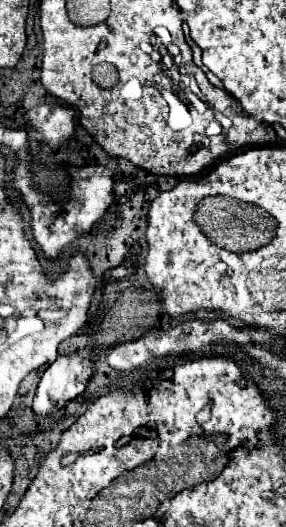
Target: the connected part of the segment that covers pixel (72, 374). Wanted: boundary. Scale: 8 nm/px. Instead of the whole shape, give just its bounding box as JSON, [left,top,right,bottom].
[33,353,95,415]

